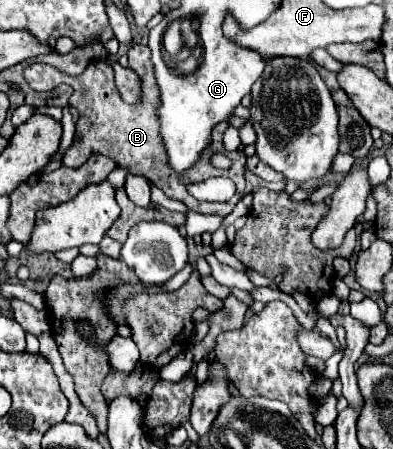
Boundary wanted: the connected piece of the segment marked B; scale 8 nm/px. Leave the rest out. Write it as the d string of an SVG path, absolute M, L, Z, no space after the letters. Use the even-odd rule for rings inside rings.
M132 45L130 51L128 51L128 67L134 69L140 75L140 79L142 79L142 93L144 95L142 95L142 103L138 103L138 105L128 105L128 103L122 101L122 97L120 97L120 93L116 89L116 83L114 83L114 71L104 61L92 61L90 67L86 67L86 71L82 75L78 75L78 79L74 79L70 75L64 75L58 69L50 67L50 65L44 65L44 63L32 63L32 65L28 65L24 69L24 79L26 79L26 83L34 91L50 91L50 87L56 87L60 83L68 83L74 89L70 105L78 107L78 111L80 111L80 119L76 123L76 131L80 133L80 139L74 143L74 147L70 147L66 151L62 163L66 167L80 167L92 155L100 153L104 157L110 157L116 165L130 169L130 173L146 175L168 197L184 201L188 205L188 209L192 209L196 213L220 215L220 217L226 217L228 213L232 213L234 205L248 193L246 155L242 151L232 151L232 153L226 151L224 145L222 145L222 135L218 135L218 145L210 147L210 155L214 151L224 153L232 161L230 169L214 169L208 163L208 157L200 157L200 161L196 161L188 171L184 171L184 173L172 171L172 167L168 163L166 147L164 147L164 143L160 139L162 137L160 135L160 121L158 121L158 115L156 115L156 107L160 105L160 95L158 95L160 89L158 89L158 83L156 83L156 77L154 77L154 65L152 65L152 59L150 59L150 49L146 45ZM112 111L118 111L114 127L112 127ZM216 175L226 175L226 177L236 181L238 191L236 191L236 195L230 201L224 201L224 203L198 201L198 199L194 199L192 195L186 193L186 187L190 183L206 181L206 179L216 177Z

